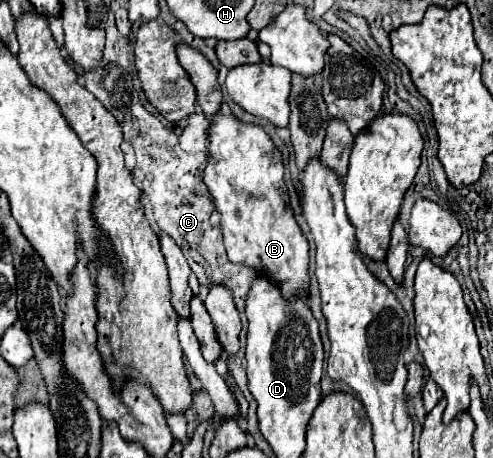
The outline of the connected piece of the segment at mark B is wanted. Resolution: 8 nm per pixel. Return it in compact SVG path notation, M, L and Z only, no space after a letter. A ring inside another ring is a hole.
M178 43L176 53L196 87L196 103L210 123L210 159L204 169L204 183L210 189L216 211L222 215L220 227L228 259L236 264L246 263L254 269L260 267L262 273L280 283L284 297L308 291L308 243L292 215L290 199L286 201L282 153L260 125L242 123L234 115L222 115L223 96L218 86L218 71L198 49Z

